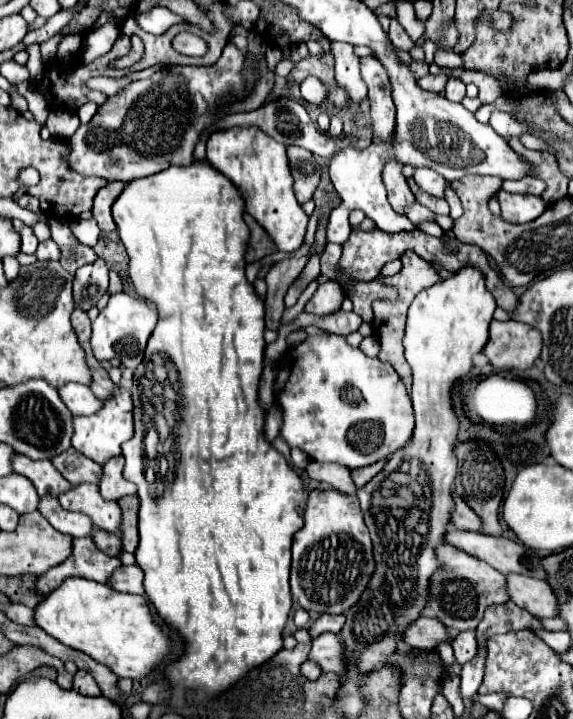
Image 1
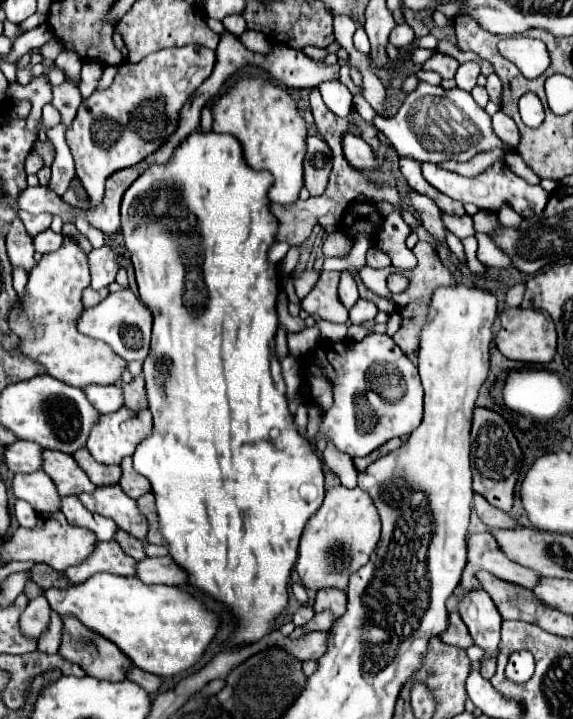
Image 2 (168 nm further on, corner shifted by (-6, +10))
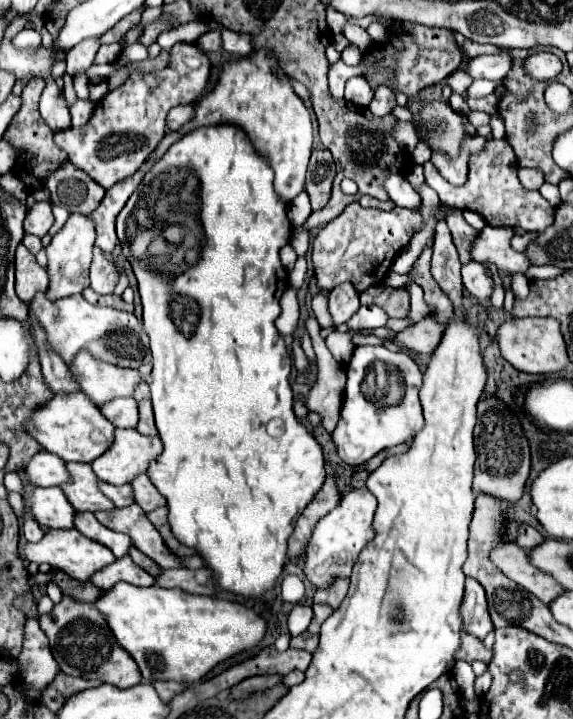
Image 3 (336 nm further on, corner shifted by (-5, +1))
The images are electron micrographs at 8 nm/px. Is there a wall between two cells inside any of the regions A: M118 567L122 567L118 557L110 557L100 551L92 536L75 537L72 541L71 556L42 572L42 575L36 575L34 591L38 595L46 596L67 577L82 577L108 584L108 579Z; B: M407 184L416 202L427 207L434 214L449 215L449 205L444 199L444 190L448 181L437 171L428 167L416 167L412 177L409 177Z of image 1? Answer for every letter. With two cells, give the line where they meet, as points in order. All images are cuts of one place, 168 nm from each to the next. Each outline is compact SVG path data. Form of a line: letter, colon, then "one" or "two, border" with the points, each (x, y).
A: one
B: two, border (412, 176), (426, 192), (443, 198)

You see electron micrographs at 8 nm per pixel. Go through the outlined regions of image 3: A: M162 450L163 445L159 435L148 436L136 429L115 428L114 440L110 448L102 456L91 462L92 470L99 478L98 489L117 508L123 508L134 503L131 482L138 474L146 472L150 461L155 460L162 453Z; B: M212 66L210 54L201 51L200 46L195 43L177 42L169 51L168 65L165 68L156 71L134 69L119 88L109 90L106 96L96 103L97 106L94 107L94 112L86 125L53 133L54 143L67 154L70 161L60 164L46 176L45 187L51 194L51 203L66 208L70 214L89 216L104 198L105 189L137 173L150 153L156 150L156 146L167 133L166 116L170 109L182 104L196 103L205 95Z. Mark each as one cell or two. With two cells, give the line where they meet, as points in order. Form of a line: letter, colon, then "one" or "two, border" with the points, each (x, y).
A: two, border (99, 481), (106, 481), (113, 485), (130, 483)
B: two, border (69, 162), (82, 169), (99, 185), (105, 188)

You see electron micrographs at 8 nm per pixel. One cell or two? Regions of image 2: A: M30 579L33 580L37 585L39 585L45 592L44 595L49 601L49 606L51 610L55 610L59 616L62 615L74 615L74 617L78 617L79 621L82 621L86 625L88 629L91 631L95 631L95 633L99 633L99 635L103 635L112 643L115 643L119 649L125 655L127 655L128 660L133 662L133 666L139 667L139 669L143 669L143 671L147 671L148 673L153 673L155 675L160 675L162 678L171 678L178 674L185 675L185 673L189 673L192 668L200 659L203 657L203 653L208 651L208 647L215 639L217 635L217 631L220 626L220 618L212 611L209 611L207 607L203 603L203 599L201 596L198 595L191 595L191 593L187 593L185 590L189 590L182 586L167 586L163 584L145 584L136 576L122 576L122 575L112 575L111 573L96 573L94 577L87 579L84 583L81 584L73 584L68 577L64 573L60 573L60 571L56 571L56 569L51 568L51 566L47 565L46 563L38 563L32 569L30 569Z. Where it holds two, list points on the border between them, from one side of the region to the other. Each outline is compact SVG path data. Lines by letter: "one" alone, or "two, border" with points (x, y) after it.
A: two, border (74, 584), (66, 587), (50, 586), (44, 590)

